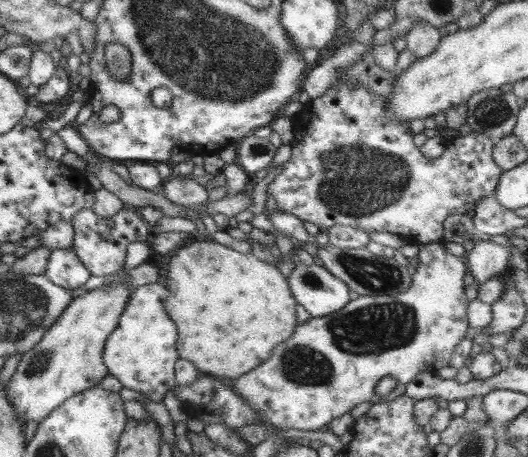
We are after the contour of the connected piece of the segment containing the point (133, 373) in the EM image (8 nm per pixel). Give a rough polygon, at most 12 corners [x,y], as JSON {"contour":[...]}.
{"contour":[[160,283],[130,292],[104,365],[154,403],[175,386]]}

